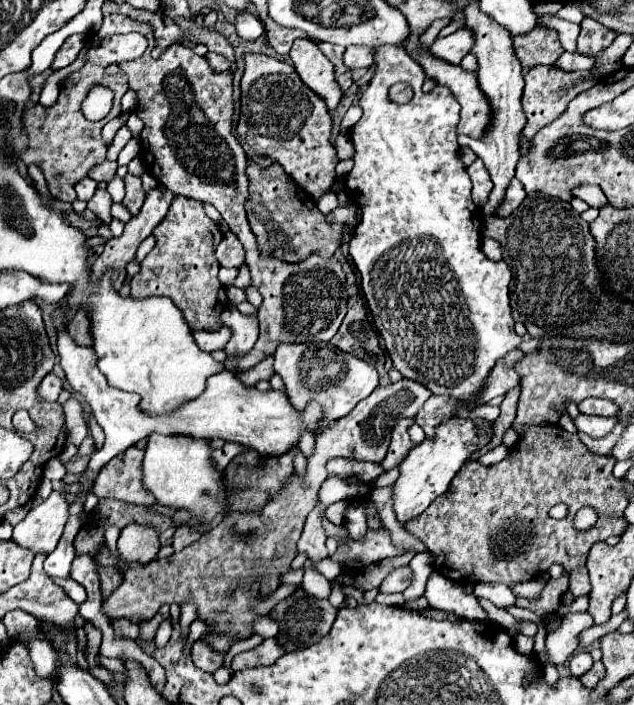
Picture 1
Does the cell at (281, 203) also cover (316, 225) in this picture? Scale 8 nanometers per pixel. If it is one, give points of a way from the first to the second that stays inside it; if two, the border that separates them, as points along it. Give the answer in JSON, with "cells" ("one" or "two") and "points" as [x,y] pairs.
{"cells":"one","points":[[299,212]]}

